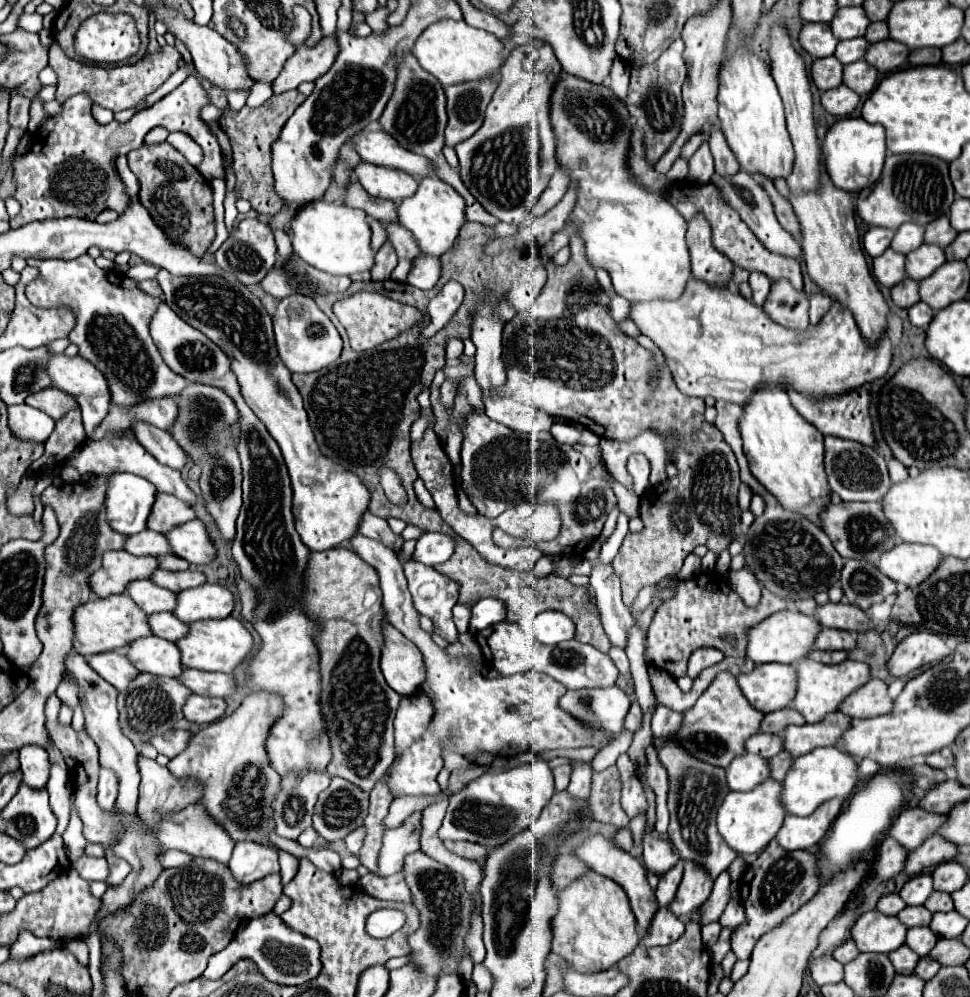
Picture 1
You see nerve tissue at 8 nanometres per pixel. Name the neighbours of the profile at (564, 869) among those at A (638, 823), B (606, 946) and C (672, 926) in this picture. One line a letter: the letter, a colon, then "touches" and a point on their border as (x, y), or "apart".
A: apart
B: touches (574, 880)
C: apart

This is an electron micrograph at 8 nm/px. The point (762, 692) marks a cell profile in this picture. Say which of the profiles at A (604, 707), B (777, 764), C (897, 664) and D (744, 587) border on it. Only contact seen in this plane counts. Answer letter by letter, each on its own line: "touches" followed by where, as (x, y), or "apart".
A: apart
B: apart
C: apart
D: apart

